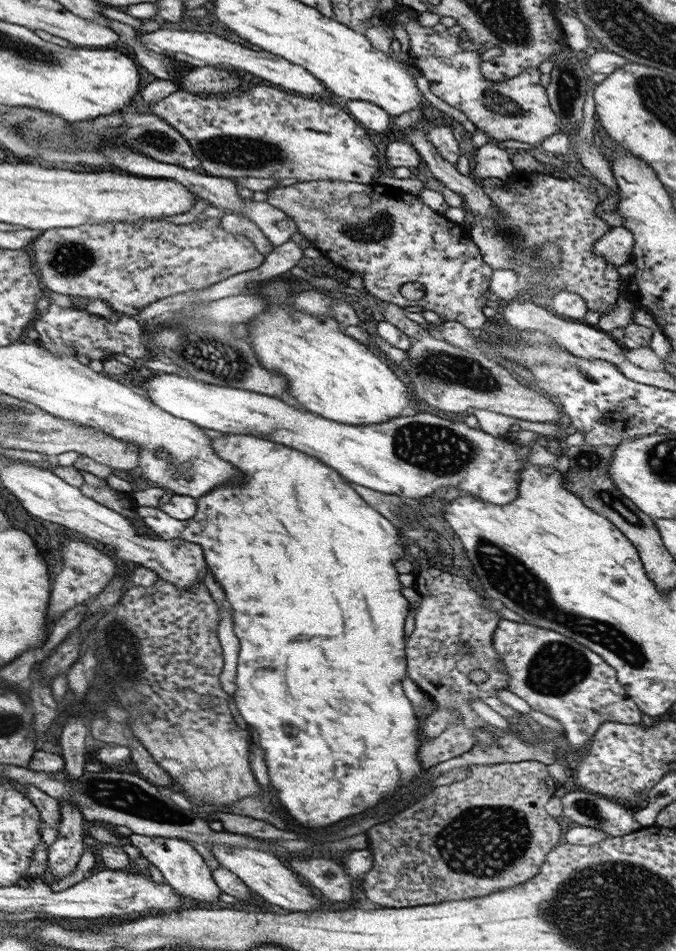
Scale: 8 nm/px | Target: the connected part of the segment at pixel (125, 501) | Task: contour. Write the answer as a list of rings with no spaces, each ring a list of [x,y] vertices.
[[[85,483],[79,486],[79,490],[81,490],[81,494],[85,495],[85,498],[91,498],[95,502],[101,503],[105,508],[113,510],[129,522],[131,520],[136,527],[137,524],[141,525],[142,519],[136,512],[139,506],[135,504],[130,494],[120,493],[110,487],[88,486]]]

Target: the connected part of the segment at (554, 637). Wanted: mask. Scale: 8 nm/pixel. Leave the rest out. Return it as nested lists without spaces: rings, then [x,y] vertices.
[[[501,618],[493,630],[491,645],[497,661],[505,665],[509,675],[507,690],[523,699],[531,710],[537,710],[557,720],[573,753],[590,740],[604,722],[638,724],[641,711],[617,683],[616,670],[592,650],[573,639],[529,623],[517,623]]]

